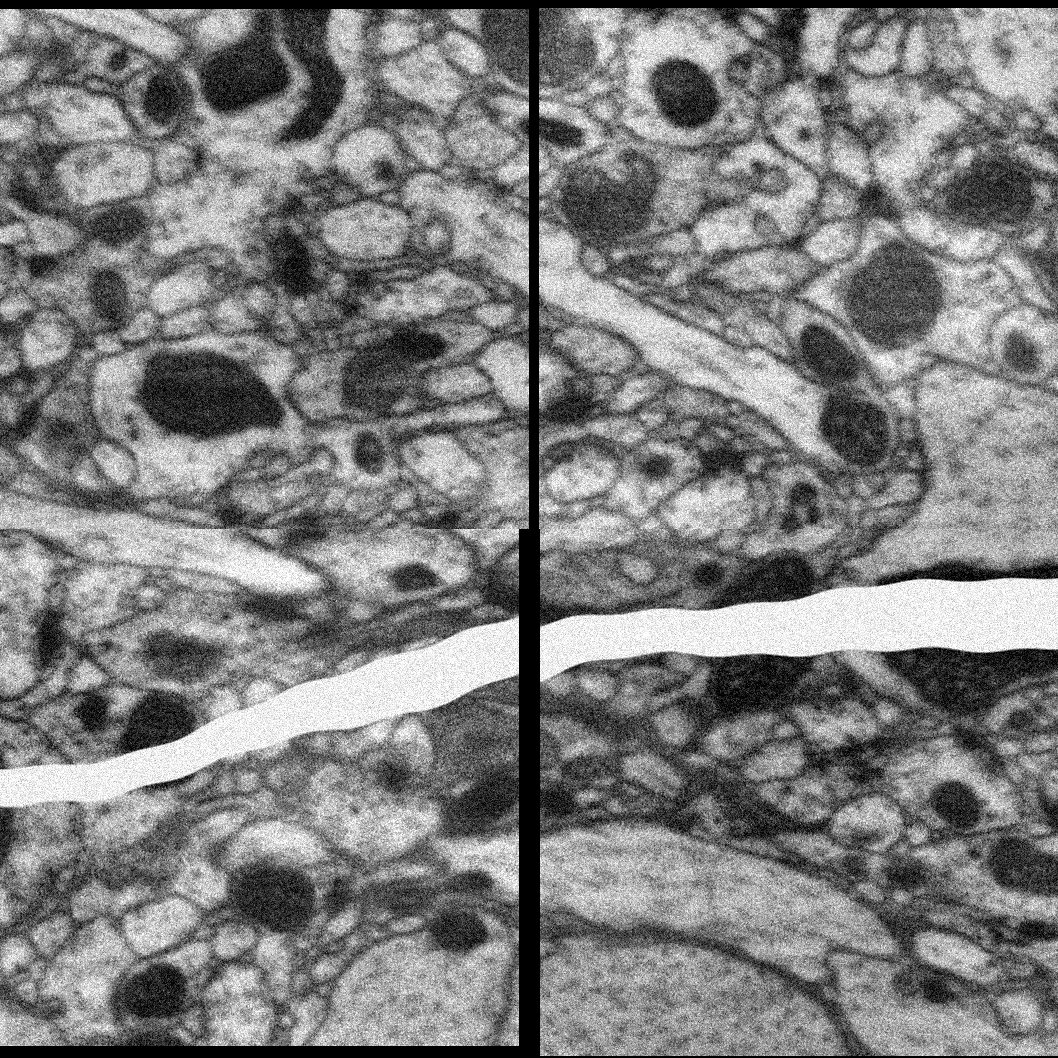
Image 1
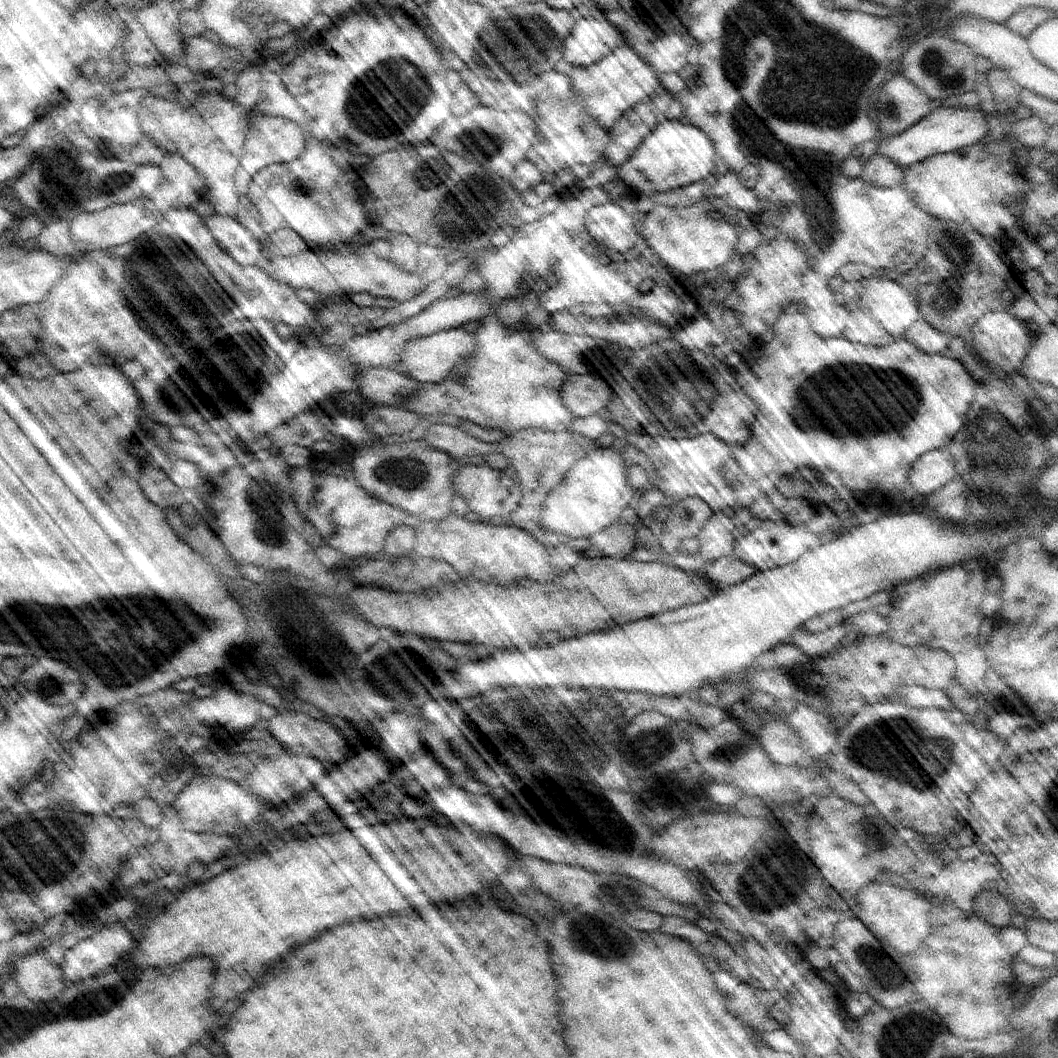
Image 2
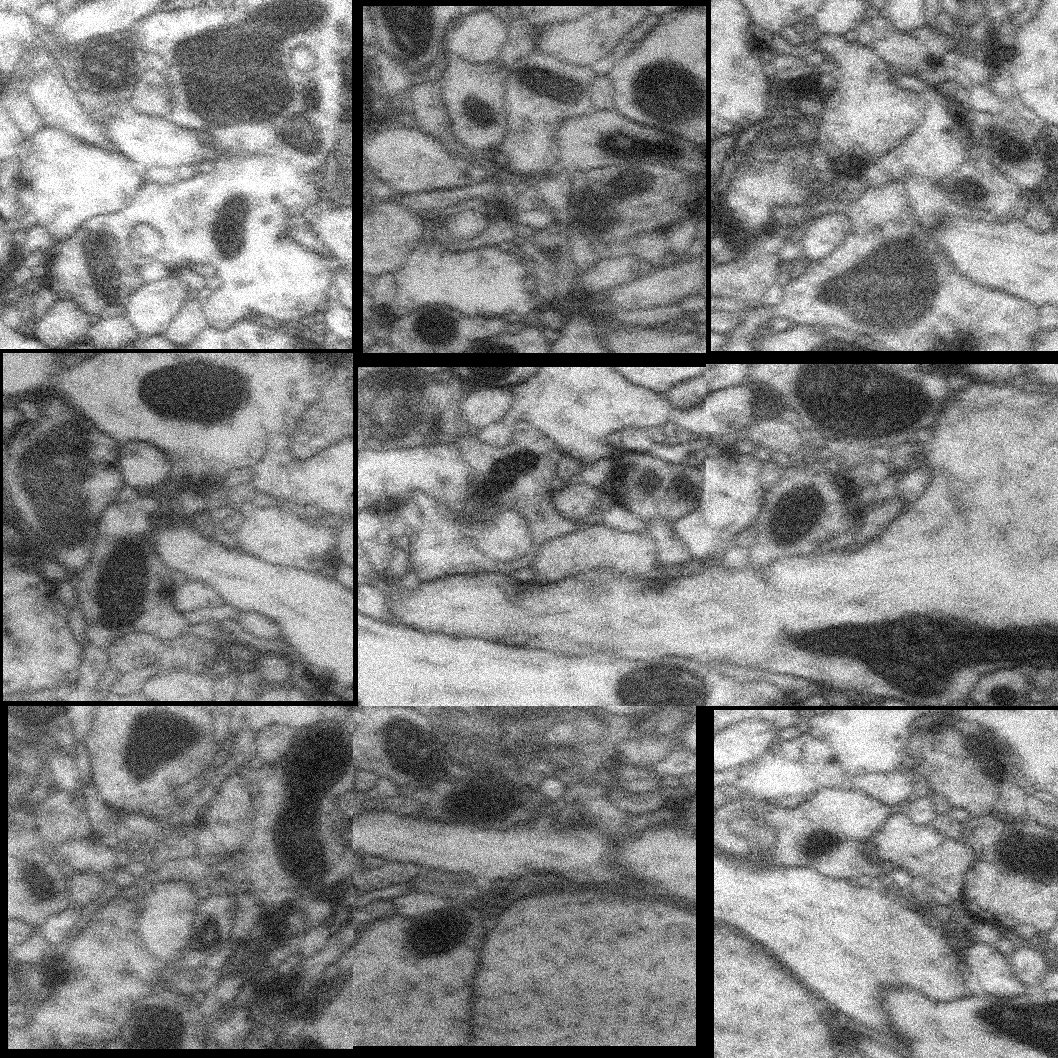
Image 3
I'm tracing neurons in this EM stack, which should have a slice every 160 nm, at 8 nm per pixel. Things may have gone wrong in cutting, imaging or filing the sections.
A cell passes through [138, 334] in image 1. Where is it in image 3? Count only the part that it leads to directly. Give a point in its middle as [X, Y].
[116, 333]

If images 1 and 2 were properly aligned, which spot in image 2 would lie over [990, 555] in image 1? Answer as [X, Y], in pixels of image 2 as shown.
[72, 584]

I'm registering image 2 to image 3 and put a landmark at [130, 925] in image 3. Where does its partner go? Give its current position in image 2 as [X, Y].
[935, 935]

